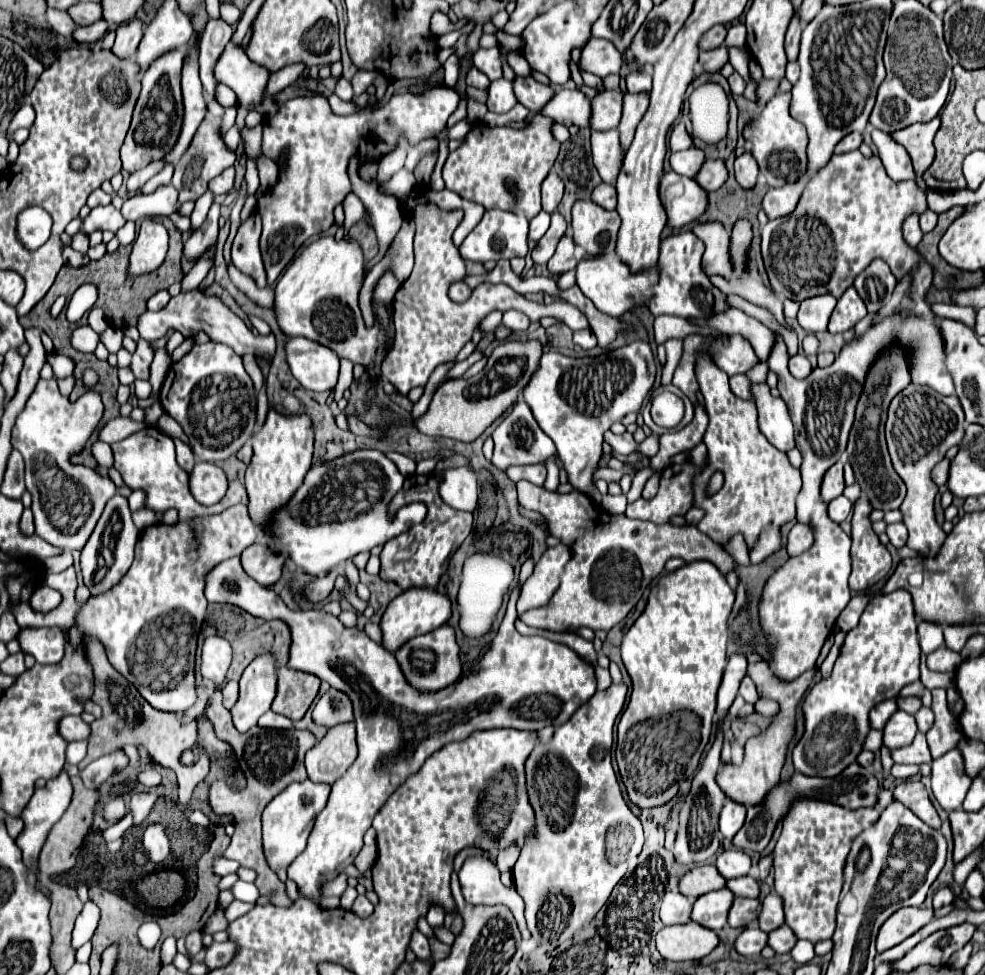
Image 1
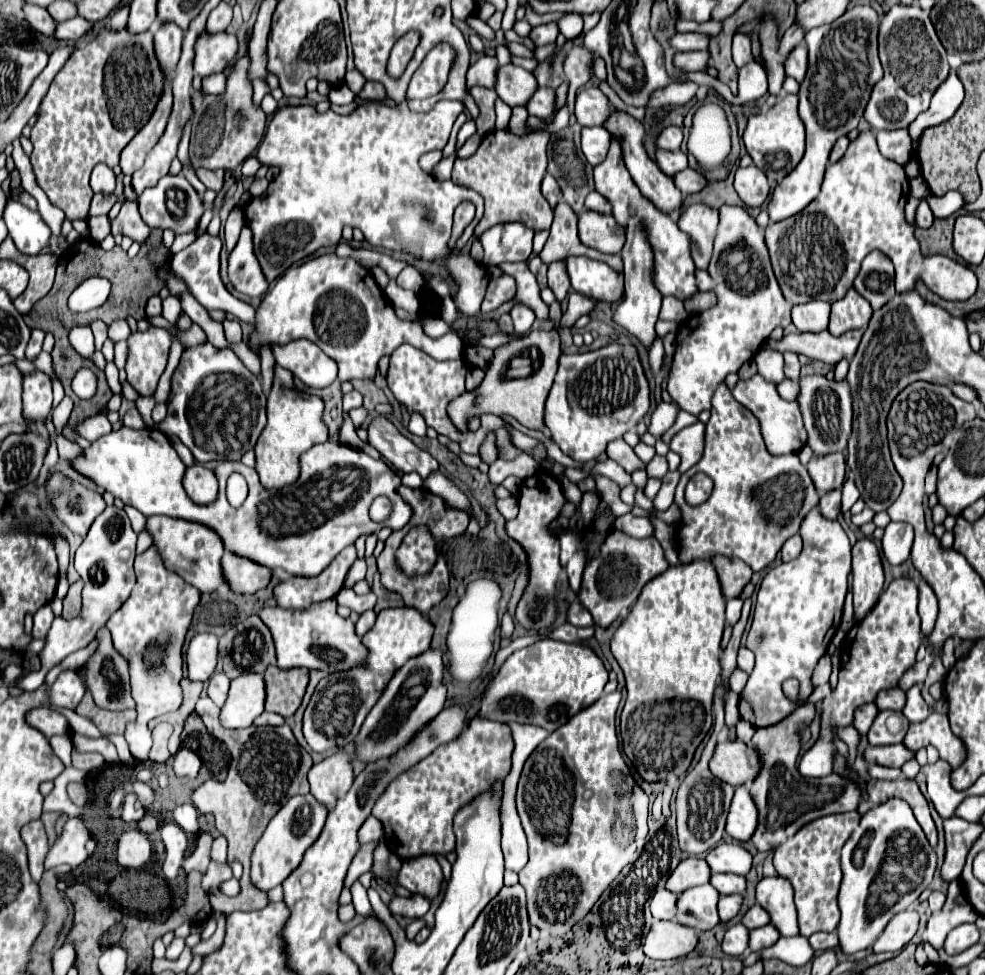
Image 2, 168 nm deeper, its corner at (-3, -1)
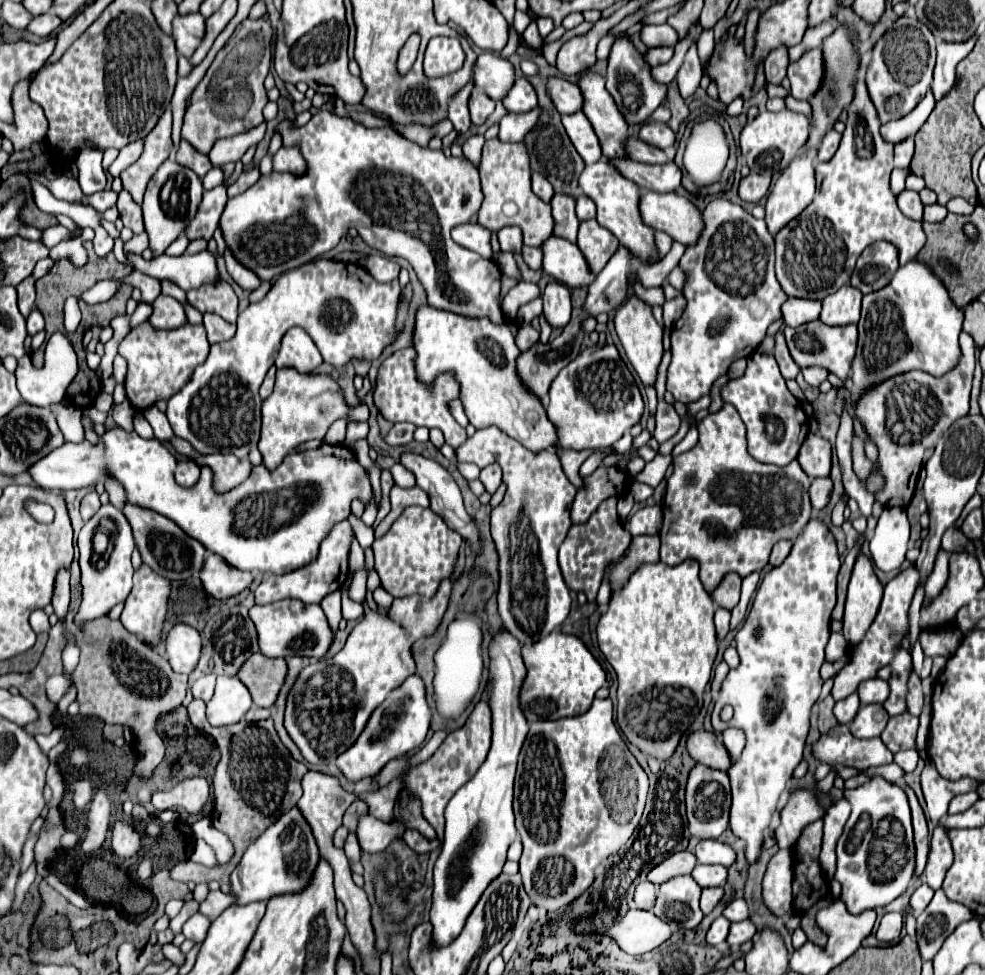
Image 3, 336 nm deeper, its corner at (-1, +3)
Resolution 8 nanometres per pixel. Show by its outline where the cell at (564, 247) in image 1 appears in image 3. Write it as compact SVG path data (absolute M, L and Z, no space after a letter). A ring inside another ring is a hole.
M550 281L544 295L544 319L550 323L552 329L556 327L564 327L570 321L570 293L564 285Z

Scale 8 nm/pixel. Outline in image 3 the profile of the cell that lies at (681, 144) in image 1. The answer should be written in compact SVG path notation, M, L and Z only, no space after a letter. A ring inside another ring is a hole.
M648 121L642 125L638 137L648 143L648 145L654 145L658 149L668 149L674 145L676 141L676 135L674 131L666 125L666 123L658 123L658 121Z

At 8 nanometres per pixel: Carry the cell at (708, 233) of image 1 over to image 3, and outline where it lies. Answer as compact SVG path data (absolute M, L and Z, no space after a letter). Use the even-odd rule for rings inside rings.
M644 193L640 195L640 215L652 229L668 233L682 245L694 245L704 227L702 213L676 193Z

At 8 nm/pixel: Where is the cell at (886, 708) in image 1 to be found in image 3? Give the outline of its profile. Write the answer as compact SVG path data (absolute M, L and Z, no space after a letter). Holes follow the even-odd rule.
M852 693L850 697L846 697L842 701L836 701L832 711L834 711L834 717L838 719L838 723L848 725L852 721L852 717L858 713L858 709L860 709L860 701L858 701L856 693Z

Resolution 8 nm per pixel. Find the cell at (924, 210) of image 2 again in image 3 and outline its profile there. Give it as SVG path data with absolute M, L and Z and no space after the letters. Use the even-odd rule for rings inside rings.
M902 191L902 193L898 195L898 207L900 207L900 211L902 211L906 217L916 219L916 221L922 219L924 207L922 207L920 197L918 197L916 191Z

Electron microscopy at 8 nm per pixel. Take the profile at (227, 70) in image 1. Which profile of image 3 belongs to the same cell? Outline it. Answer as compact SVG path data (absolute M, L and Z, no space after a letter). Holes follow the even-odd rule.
M200 13L176 15L172 21L172 37L178 53L190 57L204 37L204 17Z

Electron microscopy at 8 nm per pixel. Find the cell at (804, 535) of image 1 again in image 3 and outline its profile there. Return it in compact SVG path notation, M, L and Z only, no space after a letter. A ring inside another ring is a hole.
M780 541L780 543L776 543L774 547L772 547L772 553L770 553L770 565L772 567L776 567L776 565L780 565L784 559L786 559L786 555L790 553L790 547L792 547L792 543L790 541Z

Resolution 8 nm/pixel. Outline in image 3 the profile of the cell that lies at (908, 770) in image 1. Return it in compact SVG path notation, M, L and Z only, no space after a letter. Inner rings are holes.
M916 749L898 751L898 753L894 755L894 763L898 763L906 773L914 771L914 769L916 769L916 763L918 763L918 753L916 753Z

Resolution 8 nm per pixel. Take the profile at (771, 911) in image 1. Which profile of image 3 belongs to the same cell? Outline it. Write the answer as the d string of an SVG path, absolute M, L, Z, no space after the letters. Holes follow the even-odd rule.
M734 899L726 905L726 909L722 911L722 915L728 919L728 921L744 921L748 919L748 907L746 907L746 901L744 899Z

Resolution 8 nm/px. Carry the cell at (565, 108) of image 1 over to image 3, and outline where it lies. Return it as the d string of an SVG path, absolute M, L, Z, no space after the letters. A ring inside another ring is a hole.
M518 77L514 81L512 89L502 99L502 105L506 107L508 113L526 113L538 105L536 93L534 93L532 85L526 81L526 77Z

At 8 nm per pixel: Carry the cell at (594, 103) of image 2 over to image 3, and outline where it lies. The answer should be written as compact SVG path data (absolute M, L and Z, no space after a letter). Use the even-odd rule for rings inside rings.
M548 77L546 93L550 95L558 113L576 113L582 109L582 93L578 85L564 77Z

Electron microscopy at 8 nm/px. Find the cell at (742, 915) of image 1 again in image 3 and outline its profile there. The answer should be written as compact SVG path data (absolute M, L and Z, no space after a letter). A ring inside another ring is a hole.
M710 887L710 889L704 889L702 895L700 895L700 909L702 909L702 913L708 915L708 913L714 909L714 905L722 899L722 895L724 895L722 887Z

